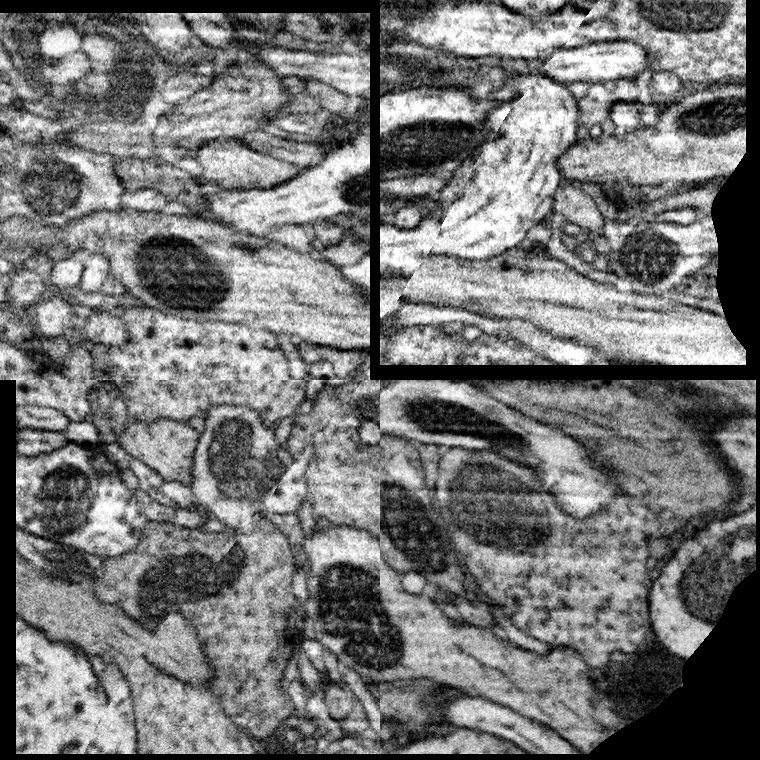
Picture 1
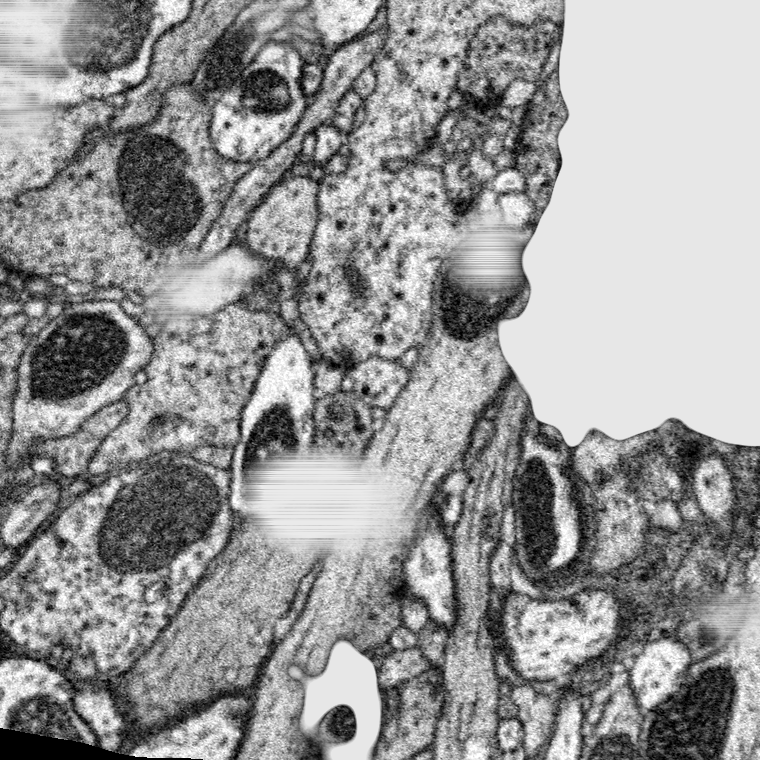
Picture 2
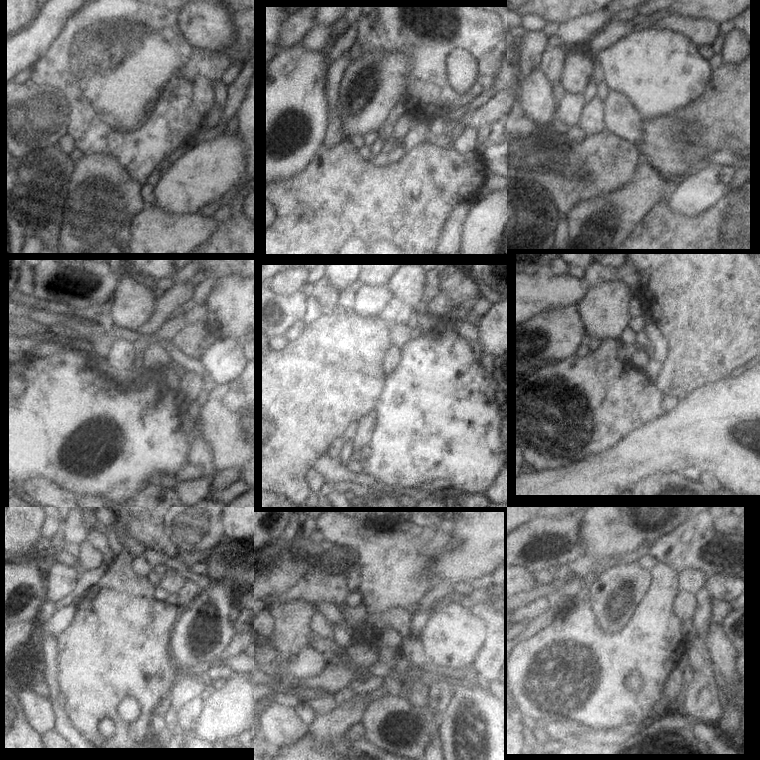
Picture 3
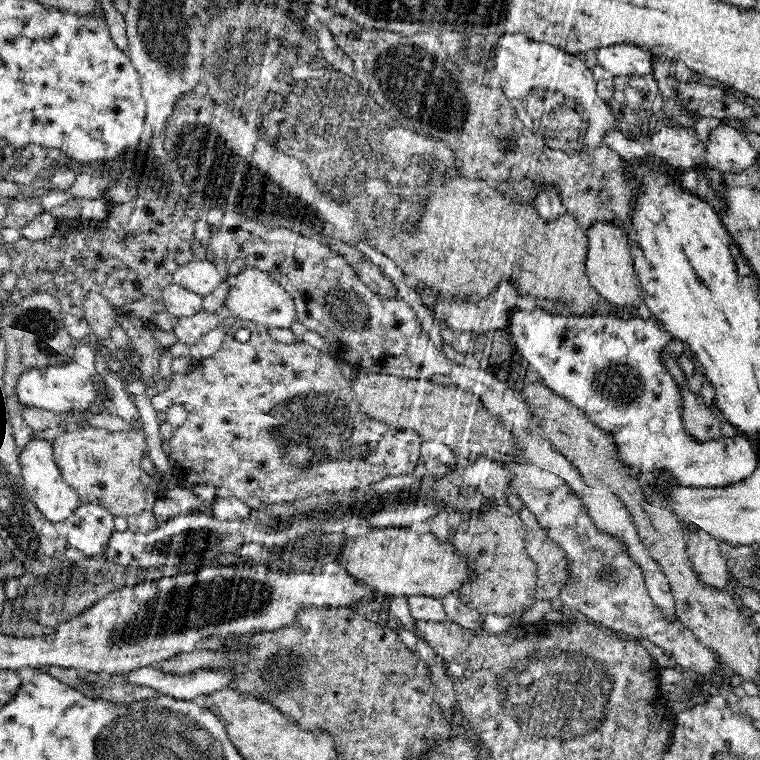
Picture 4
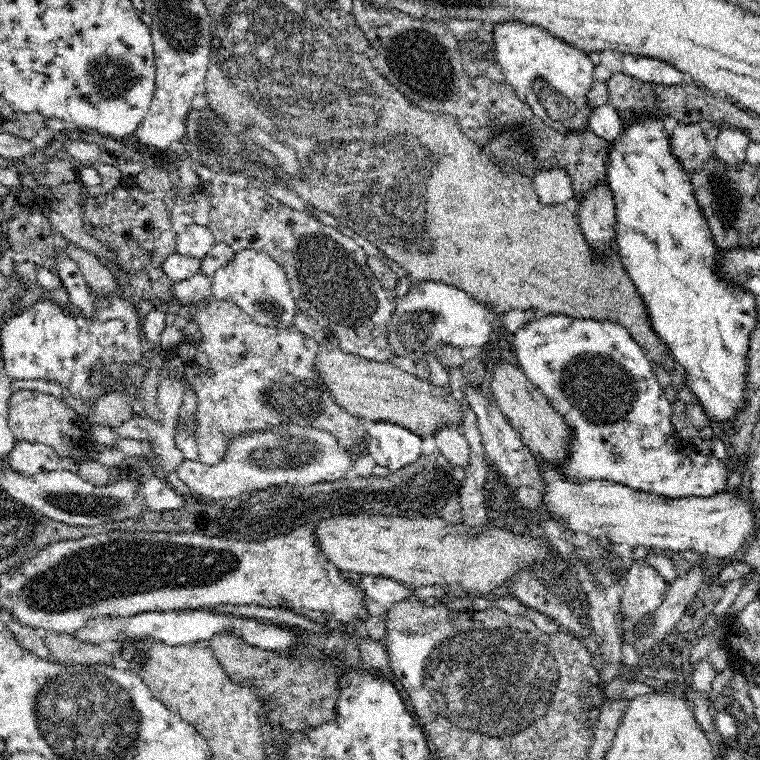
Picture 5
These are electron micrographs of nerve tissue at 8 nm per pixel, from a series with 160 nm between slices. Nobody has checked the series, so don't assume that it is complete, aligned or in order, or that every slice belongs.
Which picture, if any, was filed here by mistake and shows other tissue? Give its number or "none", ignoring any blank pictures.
3

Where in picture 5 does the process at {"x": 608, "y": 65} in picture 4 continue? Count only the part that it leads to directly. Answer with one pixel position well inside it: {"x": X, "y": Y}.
{"x": 660, "y": 73}

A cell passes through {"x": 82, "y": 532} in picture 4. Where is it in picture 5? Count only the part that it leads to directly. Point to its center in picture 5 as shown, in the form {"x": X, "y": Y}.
{"x": 32, "y": 458}

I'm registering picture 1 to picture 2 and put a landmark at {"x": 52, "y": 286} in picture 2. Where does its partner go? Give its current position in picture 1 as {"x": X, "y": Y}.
{"x": 307, "y": 654}

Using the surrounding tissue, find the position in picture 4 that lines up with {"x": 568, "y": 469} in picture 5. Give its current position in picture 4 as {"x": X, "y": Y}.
{"x": 594, "y": 467}

